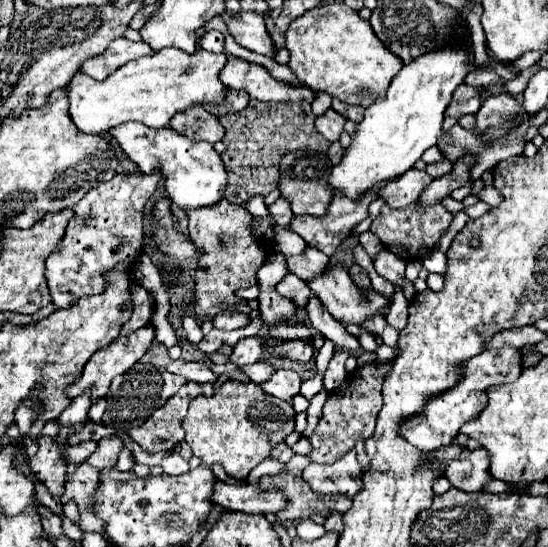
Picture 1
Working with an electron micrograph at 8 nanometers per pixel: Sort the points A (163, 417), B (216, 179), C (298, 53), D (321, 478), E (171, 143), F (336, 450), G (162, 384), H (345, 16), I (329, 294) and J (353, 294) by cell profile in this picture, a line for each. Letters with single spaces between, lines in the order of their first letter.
A
B E
C H
D
F
G
I J

